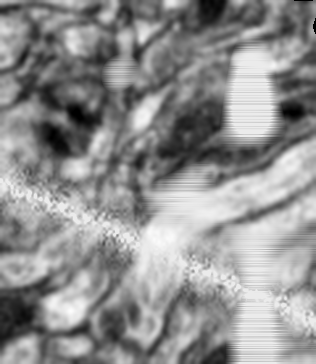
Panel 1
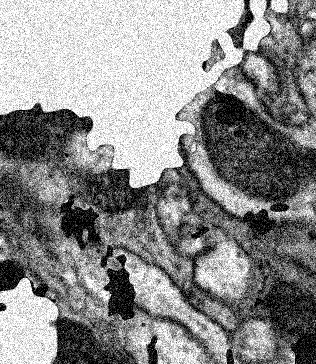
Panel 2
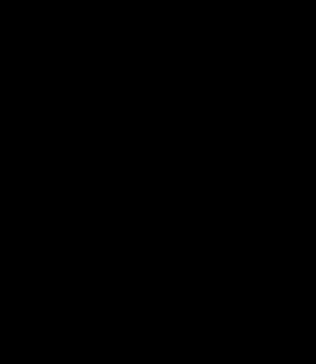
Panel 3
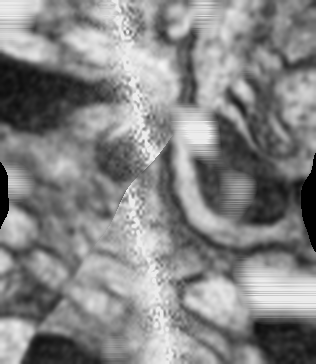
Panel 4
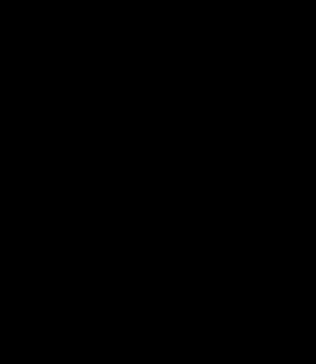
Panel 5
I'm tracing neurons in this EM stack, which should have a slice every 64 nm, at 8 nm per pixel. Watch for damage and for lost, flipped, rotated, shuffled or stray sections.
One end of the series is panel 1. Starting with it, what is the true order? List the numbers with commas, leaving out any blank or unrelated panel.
1, 4, 2

